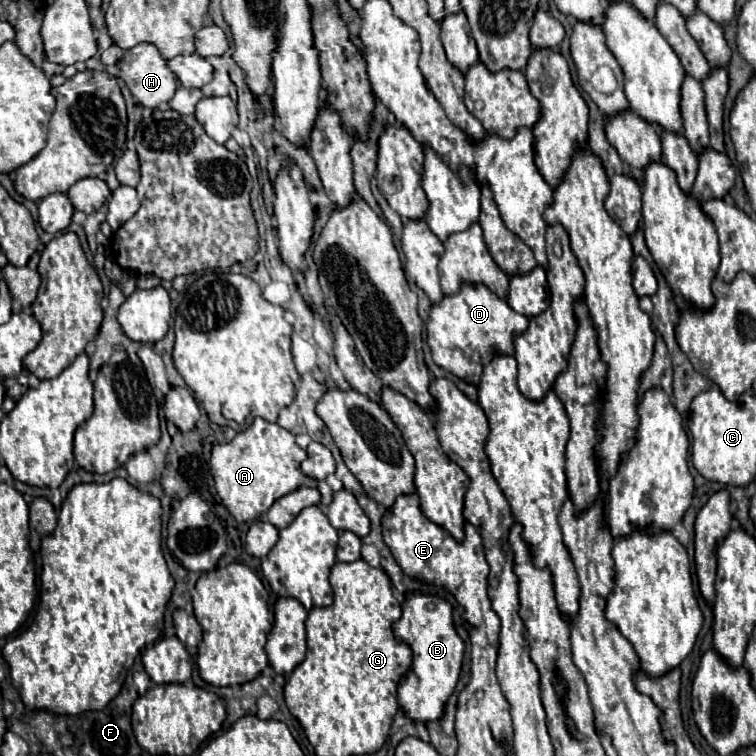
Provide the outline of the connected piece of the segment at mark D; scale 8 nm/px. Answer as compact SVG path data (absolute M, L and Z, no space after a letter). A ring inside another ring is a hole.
M461 286L461 290L455 296L443 296L439 304L435 304L429 312L427 322L427 344L433 352L433 360L437 366L447 370L449 374L455 374L457 378L479 384L483 366L473 364L463 356L463 350L467 346L473 346L481 350L485 360L493 360L497 354L513 354L513 340L525 332L529 320L523 314L517 314L509 304L501 298L497 298L489 288L485 286Z

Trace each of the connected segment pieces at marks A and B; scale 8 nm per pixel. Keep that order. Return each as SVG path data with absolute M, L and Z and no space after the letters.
M257 418L247 430L239 432L231 442L213 446L211 474L223 506L237 522L253 522L265 514L275 500L297 490L305 476L299 470L307 452L295 444L295 436L285 428Z
M413 594L405 600L403 614L395 622L393 630L397 640L413 650L411 670L407 672L405 680L399 684L397 690L399 706L413 722L435 722L443 716L443 708L455 690L465 650L463 640L453 628L451 604L441 600L439 596Z

